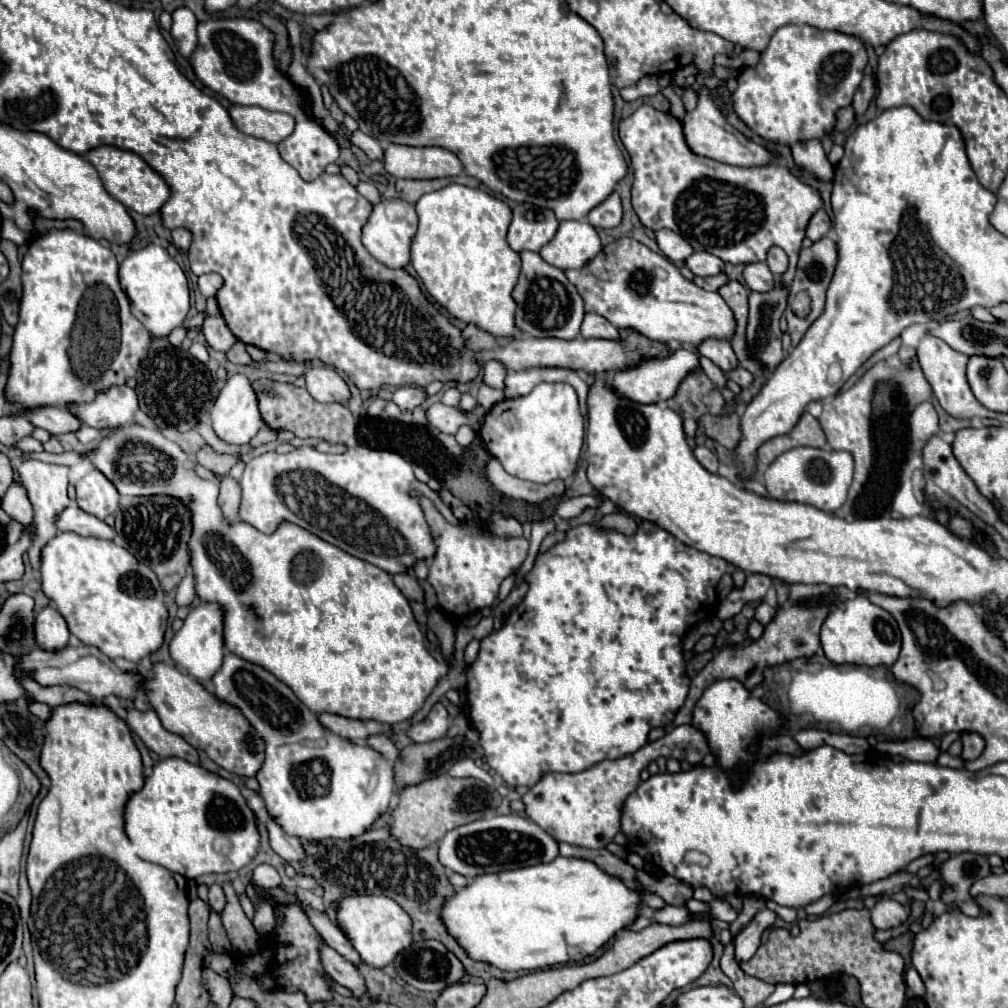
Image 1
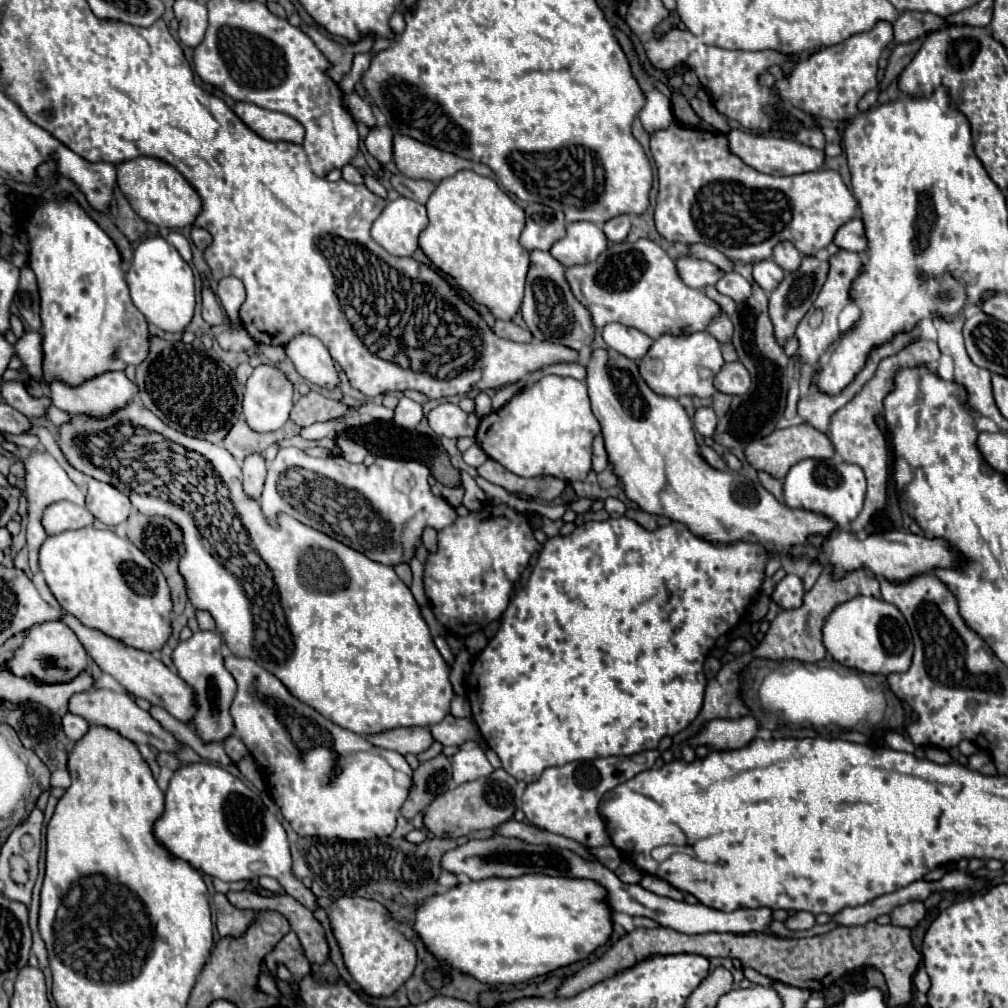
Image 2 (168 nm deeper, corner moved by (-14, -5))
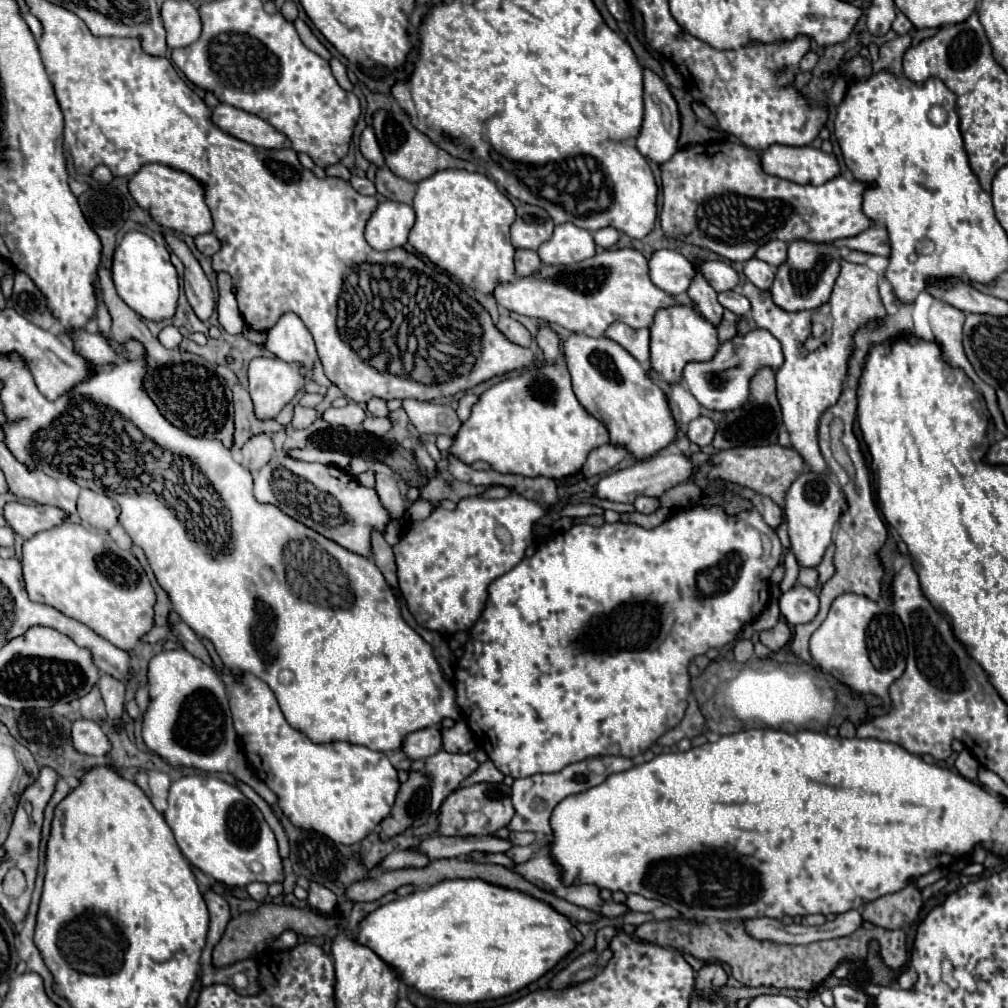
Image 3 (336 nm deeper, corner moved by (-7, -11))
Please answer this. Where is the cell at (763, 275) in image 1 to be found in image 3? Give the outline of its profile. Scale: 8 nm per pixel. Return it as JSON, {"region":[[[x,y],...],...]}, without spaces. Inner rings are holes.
{"region":[[[752,257],[750,261],[744,263],[744,275],[750,283],[754,283],[762,291],[768,291],[774,281],[774,269],[756,257]]]}

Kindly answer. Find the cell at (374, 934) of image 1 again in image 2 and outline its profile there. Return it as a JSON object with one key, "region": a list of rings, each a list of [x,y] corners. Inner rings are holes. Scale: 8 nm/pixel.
{"region":[[[339,897],[329,905],[327,913],[333,935],[341,947],[345,967],[363,993],[369,997],[389,997],[413,975],[417,963],[415,947],[401,931],[395,929],[395,923],[387,917],[381,903],[371,899]]]}

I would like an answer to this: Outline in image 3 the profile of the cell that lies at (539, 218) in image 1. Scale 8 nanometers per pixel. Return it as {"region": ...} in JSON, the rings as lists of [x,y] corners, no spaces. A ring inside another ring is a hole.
{"region":[[[522,203],[516,209],[516,221],[510,227],[512,245],[516,249],[538,251],[538,247],[552,237],[552,231],[554,221],[542,207]]]}

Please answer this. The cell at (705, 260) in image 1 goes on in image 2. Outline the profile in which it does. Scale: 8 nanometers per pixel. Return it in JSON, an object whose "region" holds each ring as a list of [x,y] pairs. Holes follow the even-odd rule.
{"region":[[[683,255],[675,259],[677,273],[681,281],[693,289],[705,289],[707,285],[715,285],[725,273],[717,269],[713,263],[695,259],[693,255]]]}

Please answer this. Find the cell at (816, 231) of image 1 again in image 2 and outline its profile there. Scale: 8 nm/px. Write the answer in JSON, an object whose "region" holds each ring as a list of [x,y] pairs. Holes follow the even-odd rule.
{"region":[[[855,217],[849,223],[845,223],[837,231],[833,243],[845,251],[855,251],[855,253],[867,251],[867,237],[865,237],[865,227],[863,227],[861,217]]]}

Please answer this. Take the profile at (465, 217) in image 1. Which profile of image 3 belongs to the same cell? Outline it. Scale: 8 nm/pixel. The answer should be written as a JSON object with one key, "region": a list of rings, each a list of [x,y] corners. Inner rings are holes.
{"region":[[[458,169],[440,171],[418,183],[418,191],[412,207],[416,211],[416,223],[410,229],[408,243],[418,253],[426,255],[434,265],[458,277],[466,287],[482,295],[494,295],[496,285],[516,279],[514,247],[510,243],[510,225],[514,223],[516,213],[510,199],[496,187],[492,179],[480,173],[468,173]]]}

